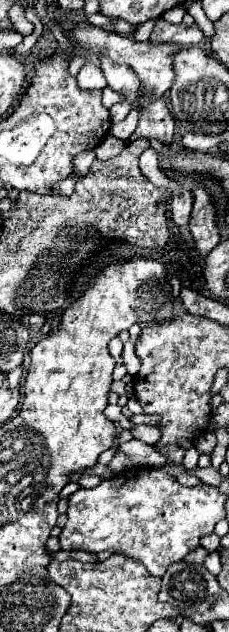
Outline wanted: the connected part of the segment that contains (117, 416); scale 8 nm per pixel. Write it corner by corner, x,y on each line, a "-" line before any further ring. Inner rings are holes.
109,404
109,406
105,408
105,416
107,416
111,422
121,424
123,430
131,430
134,427
133,422
127,420
127,418
123,416
123,412
121,412
121,406
119,406
119,404

